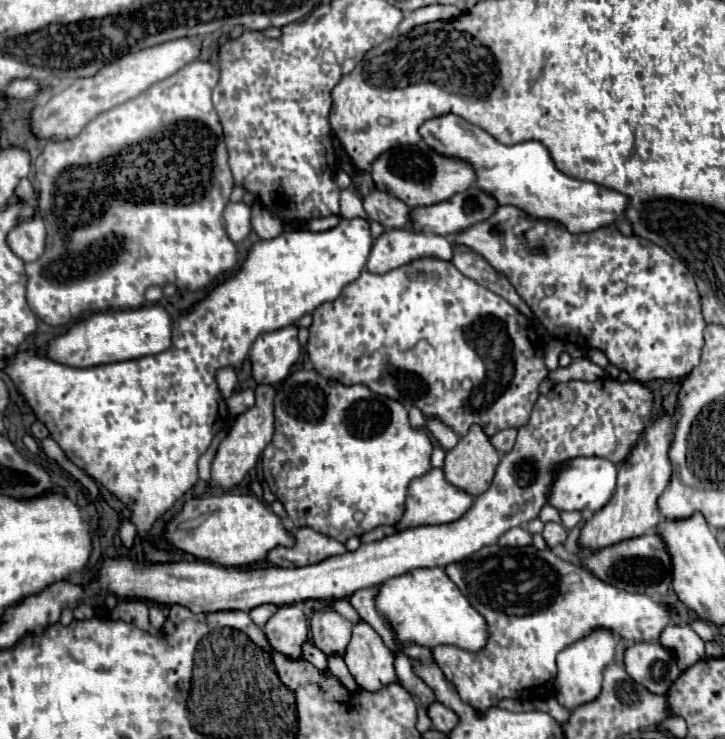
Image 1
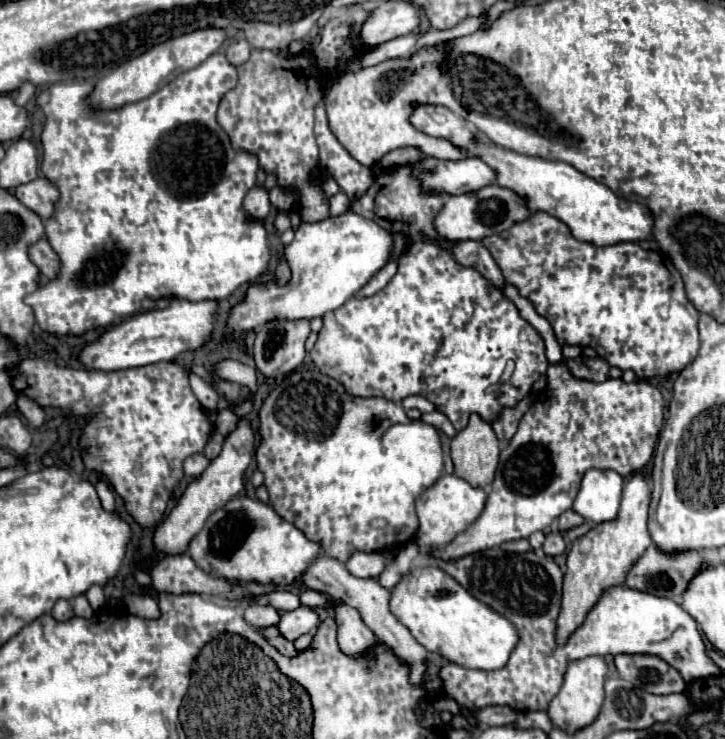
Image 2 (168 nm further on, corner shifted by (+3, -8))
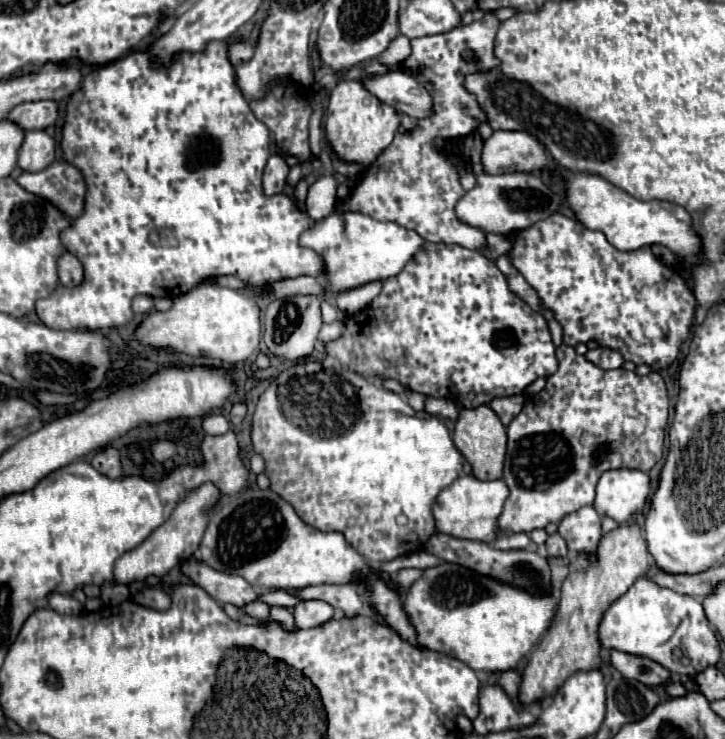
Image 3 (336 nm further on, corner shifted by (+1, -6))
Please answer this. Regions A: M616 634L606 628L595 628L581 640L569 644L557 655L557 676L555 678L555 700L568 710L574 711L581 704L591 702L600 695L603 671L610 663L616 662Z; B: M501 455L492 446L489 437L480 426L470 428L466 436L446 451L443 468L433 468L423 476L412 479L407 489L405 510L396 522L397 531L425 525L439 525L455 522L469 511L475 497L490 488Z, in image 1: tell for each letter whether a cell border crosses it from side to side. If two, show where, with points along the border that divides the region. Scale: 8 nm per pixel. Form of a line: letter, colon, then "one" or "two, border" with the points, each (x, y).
A: one
B: two, border (440, 469), (443, 471), (443, 476), (447, 481), (474, 497)

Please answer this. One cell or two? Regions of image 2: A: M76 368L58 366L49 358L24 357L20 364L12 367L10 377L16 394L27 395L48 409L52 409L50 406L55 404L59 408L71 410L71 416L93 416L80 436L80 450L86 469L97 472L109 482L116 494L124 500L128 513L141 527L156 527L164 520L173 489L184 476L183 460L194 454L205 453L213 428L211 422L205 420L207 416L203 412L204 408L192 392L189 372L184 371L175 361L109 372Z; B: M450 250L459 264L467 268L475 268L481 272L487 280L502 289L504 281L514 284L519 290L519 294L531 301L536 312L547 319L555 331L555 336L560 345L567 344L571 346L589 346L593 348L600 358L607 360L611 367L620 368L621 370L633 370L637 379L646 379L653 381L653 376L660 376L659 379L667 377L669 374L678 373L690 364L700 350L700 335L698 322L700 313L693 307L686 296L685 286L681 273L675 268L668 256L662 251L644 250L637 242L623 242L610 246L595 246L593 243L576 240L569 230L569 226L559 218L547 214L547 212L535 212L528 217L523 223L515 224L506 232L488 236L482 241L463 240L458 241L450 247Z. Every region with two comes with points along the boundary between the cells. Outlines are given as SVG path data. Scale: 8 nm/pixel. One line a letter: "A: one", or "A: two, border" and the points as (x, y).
A: one
B: two, border (482, 241), (499, 268), (504, 280)

